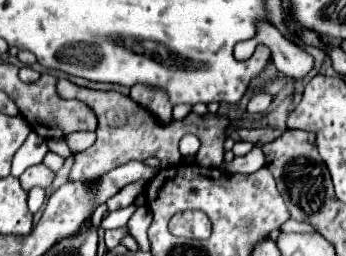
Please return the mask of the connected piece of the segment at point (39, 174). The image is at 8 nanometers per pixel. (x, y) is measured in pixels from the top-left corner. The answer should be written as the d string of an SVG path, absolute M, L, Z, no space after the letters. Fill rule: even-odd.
M32 165L20 175L20 184L22 188L29 192L34 187L48 188L54 178L54 173L46 169L46 165Z

